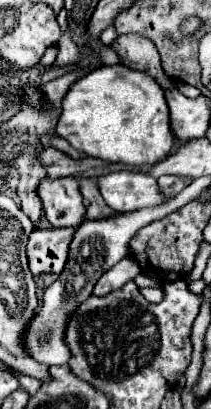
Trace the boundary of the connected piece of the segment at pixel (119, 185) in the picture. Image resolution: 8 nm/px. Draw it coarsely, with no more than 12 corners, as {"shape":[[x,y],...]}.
{"shape":[[114,171],[96,183],[116,213],[158,207],[172,199],[154,177]]}

